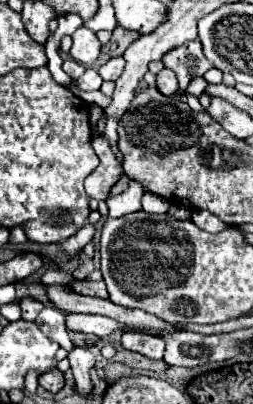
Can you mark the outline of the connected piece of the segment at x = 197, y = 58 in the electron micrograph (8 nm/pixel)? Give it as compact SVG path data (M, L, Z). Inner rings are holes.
M190 40L174 50L168 50L168 54L162 56L162 62L176 74L182 92L188 88L190 80L204 76L210 68L214 68L214 64L204 56L200 40Z

